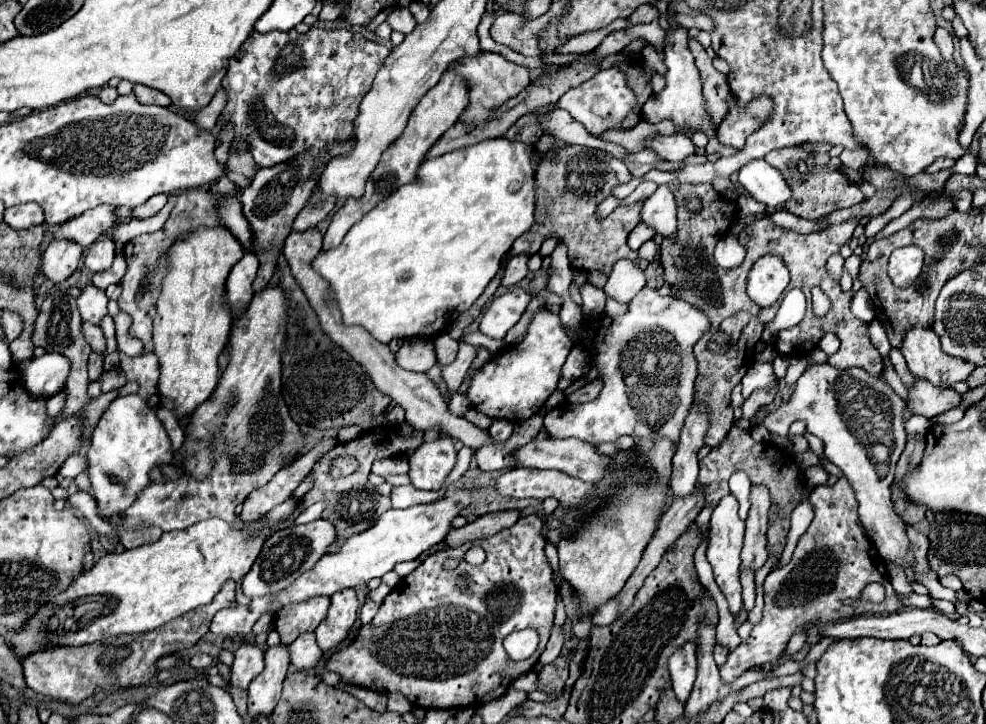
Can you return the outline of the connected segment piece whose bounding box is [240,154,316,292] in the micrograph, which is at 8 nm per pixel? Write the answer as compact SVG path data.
M302 154L300 158L292 158L292 162L284 162L284 164L274 166L274 168L258 170L252 184L242 192L240 200L244 206L244 216L250 224L252 234L256 236L254 242L260 248L260 250L246 250L246 252L254 252L260 260L258 276L254 280L254 292L262 290L270 282L270 278L276 270L276 260L278 260L280 248L282 248L286 236L290 234L292 222L296 220L302 206L306 204L306 198L312 194L314 182L316 182L314 164L308 158L308 154Z

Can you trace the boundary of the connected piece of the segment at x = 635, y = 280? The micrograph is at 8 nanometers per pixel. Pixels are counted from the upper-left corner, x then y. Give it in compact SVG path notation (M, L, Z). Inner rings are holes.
M622 258L612 266L610 280L604 286L604 292L606 296L616 298L618 302L630 302L644 288L644 284L646 284L644 270L636 262Z

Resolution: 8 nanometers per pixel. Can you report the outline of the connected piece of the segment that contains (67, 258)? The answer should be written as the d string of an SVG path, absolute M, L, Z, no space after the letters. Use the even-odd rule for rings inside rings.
M56 238L48 244L48 248L42 254L40 272L54 284L60 284L78 268L80 258L82 246L78 242Z

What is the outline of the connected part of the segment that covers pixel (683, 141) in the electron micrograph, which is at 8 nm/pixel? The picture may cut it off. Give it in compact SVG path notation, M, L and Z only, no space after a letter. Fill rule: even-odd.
M676 132L672 136L656 136L648 142L648 148L652 148L656 154L670 162L684 162L688 156L694 156L694 142L690 136Z

